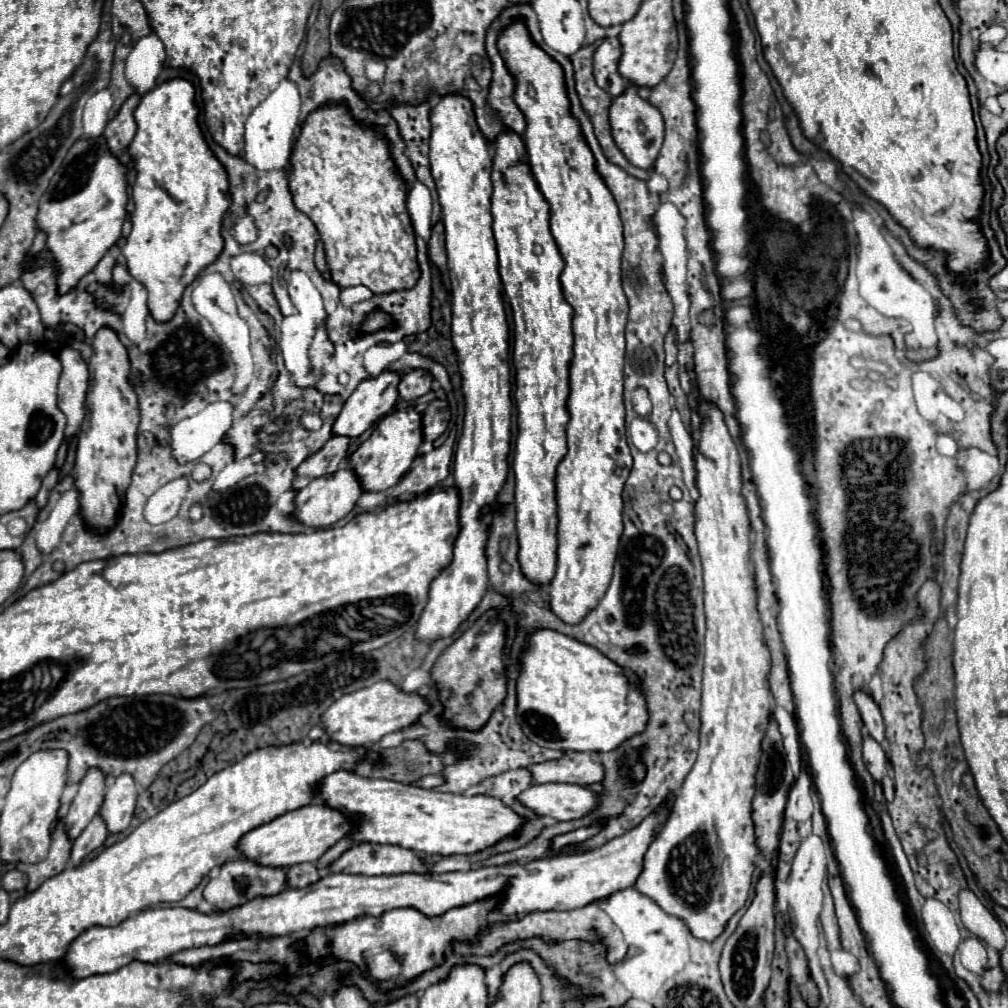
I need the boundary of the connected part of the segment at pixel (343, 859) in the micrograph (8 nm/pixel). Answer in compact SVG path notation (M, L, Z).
M356 843L328 865L330 873L360 873L360 875L400 875L426 873L418 853L398 845Z

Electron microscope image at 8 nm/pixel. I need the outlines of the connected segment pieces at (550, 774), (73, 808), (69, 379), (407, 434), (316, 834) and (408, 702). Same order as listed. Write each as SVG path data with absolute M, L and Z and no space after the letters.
M564 753L560 759L542 761L528 767L534 783L576 783L590 785L602 781L602 763L588 753Z
M90 769L80 783L80 789L70 805L68 815L64 817L66 835L72 841L86 829L86 825L100 811L100 805L104 801L104 789L106 789L106 777L98 769Z
M64 347L58 357L62 363L62 375L58 385L58 407L68 419L64 435L70 439L76 435L80 423L84 421L84 397L88 391L90 373L76 349Z
M408 407L402 411L384 415L378 421L378 425L374 427L372 435L366 441L362 441L352 455L346 457L346 463L352 467L364 493L388 491L390 487L394 487L400 481L400 477L406 473L410 463L414 461L420 443L422 443L420 413L416 413L412 407Z
M322 803L304 805L300 809L288 811L248 833L244 833L238 841L240 859L254 861L264 867L288 867L296 863L316 861L326 849L330 849L334 843L338 843L342 837L350 833L352 825L350 821L336 809L328 809Z
M378 681L360 691L348 693L334 701L320 717L324 731L328 733L332 743L342 747L362 747L366 743L380 741L384 735L410 727L416 717L420 717L428 709L426 701L414 693L404 693L390 681Z

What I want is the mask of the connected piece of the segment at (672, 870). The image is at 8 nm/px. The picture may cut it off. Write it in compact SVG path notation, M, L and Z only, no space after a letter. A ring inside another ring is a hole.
M702 403L700 405L700 415L704 417L704 425L700 425L700 437L698 437L698 443L696 443L696 457L694 457L694 461L696 461L696 487L700 491L700 497L696 501L696 539L698 539L702 567L704 567L704 607L706 607L706 657L704 657L702 707L700 707L700 721L702 721L702 725L700 725L700 751L698 751L698 759L696 759L694 767L692 767L692 771L684 779L684 785L674 795L672 813L670 813L668 821L664 823L664 827L660 829L660 833L656 835L656 839L652 841L650 849L644 855L644 871L638 877L634 887L640 889L640 893L652 897L666 913L684 919L694 937L714 941L724 931L724 925L728 923L728 919L740 907L744 907L744 903L748 899L748 891L752 887L754 857L758 857L756 843L754 843L756 837L752 833L752 817L748 817L748 813L752 813L752 807L750 807L752 777L756 775L756 761L760 761L760 741L764 737L764 729L768 727L768 713L770 713L770 693L766 689L766 679L768 679L768 669L770 669L770 653L768 653L768 647L764 645L764 633L762 633L760 615L758 615L758 607L756 607L756 595L754 595L754 587L752 587L754 579L752 579L750 559L748 559L750 557L750 519L748 519L748 511L746 511L746 501L744 501L744 497L740 493L740 487L742 487L740 457L738 457L734 441L728 435L722 413L716 407L712 407L708 403Z

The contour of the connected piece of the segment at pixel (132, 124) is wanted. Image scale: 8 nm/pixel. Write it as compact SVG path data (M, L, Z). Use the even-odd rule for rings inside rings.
M130 95L124 105L120 107L118 115L106 125L102 137L106 139L108 143L108 149L114 157L120 157L126 147L130 145L130 141L134 139L136 135L136 121L134 121L134 111L136 111L136 105L140 101L140 95Z

